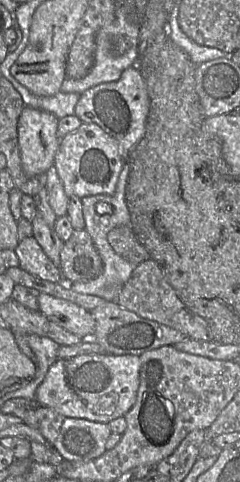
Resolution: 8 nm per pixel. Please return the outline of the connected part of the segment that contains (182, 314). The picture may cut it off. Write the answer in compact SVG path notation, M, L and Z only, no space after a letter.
M149 258L132 271L130 278L125 283L116 302L135 314L172 327L187 336L187 338L211 341L211 334L205 320L192 312L181 300L171 286L160 265Z

